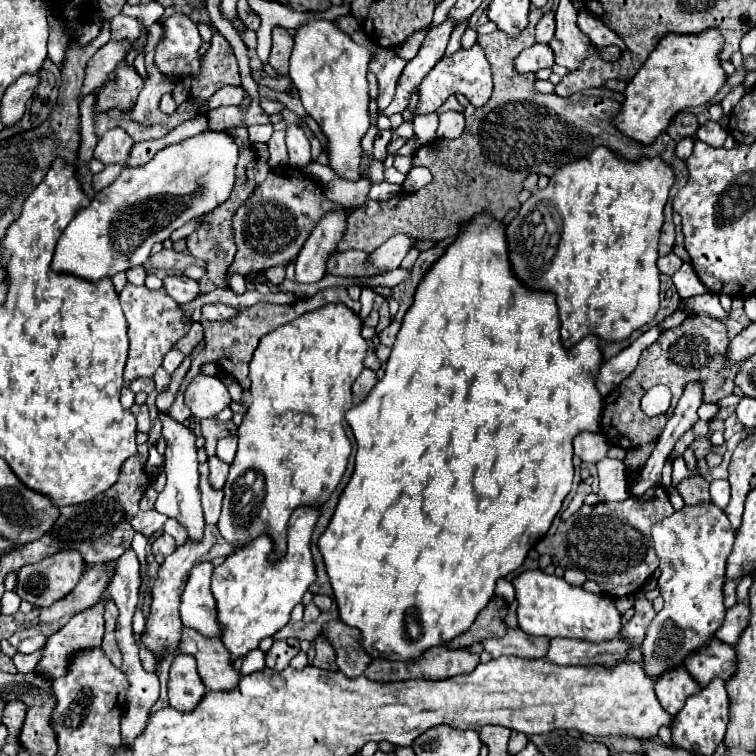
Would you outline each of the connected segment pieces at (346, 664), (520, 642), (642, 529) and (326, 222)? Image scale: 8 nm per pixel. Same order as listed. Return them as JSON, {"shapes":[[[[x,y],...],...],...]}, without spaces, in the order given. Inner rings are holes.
{"shapes":[[[[330,620],[322,626],[320,636],[324,636],[334,652],[336,652],[336,664],[338,670],[344,672],[350,678],[356,678],[364,674],[366,666],[372,662],[372,658],[360,648],[358,644],[358,630],[342,624],[340,620]]],[[[508,628],[502,638],[488,638],[482,642],[484,650],[492,654],[492,658],[500,656],[518,656],[518,658],[544,658],[548,652],[548,638],[534,638],[520,628]]],[[[662,486],[650,488],[648,492],[644,492],[644,496],[638,498],[628,498],[624,502],[598,502],[596,506],[588,506],[584,504],[578,512],[574,512],[568,520],[562,520],[556,534],[552,536],[552,540],[540,540],[536,550],[540,554],[550,554],[558,558],[558,564],[562,568],[578,568],[584,570],[584,574],[588,576],[588,580],[594,580],[602,592],[610,594],[612,598],[622,598],[622,596],[632,596],[636,594],[644,582],[654,574],[654,570],[658,568],[658,556],[652,548],[652,524],[656,524],[656,520],[662,520],[666,516],[672,516],[674,508],[668,500],[668,494]]],[[[332,210],[322,220],[304,242],[296,258],[296,282],[320,282],[326,274],[326,260],[336,250],[336,244],[346,232],[346,210]]]]}

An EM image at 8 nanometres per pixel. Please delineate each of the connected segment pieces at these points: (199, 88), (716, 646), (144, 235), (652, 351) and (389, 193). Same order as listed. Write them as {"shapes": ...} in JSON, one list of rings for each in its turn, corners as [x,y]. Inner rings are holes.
{"shapes":[[[[214,26],[212,32],[214,32],[212,44],[202,56],[200,76],[192,80],[192,90],[190,90],[194,96],[200,96],[202,100],[208,100],[216,90],[220,90],[226,84],[240,86],[240,74],[232,46]]],[[[714,638],[706,648],[690,654],[684,662],[684,668],[704,688],[710,684],[710,680],[714,680],[714,676],[722,676],[722,680],[732,678],[736,672],[736,658],[734,646]]],[[[202,132],[198,136],[162,148],[144,166],[124,168],[120,176],[108,188],[100,190],[90,202],[90,206],[80,210],[74,216],[74,220],[66,226],[66,230],[62,232],[56,244],[52,270],[60,274],[78,276],[88,282],[98,282],[104,276],[114,276],[132,266],[144,264],[156,242],[164,242],[166,238],[170,238],[170,234],[176,228],[184,226],[192,218],[212,212],[216,206],[228,200],[236,178],[234,174],[236,160],[238,160],[238,146],[232,136],[224,132]]],[[[706,314],[690,316],[678,328],[662,332],[660,338],[642,352],[636,370],[604,398],[600,434],[604,434],[610,446],[620,446],[626,450],[640,448],[642,444],[648,442],[656,442],[688,382],[700,382],[704,386],[702,402],[706,404],[714,404],[720,398],[732,394],[734,378],[738,374],[738,364],[728,364],[726,356],[728,356],[726,326],[720,320],[710,318]],[[656,384],[666,384],[672,390],[672,404],[668,408],[668,414],[648,418],[640,410],[640,398]]],[[[382,182],[380,184],[372,184],[368,198],[371,200],[386,201],[399,192],[401,192],[401,185],[392,184],[388,182]]]]}

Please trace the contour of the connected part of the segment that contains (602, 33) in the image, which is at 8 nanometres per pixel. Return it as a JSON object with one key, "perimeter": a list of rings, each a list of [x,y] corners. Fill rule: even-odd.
{"perimeter":[[[579,11],[577,17],[578,28],[582,30],[598,47],[608,45],[618,45],[621,51],[626,51],[627,47],[623,40],[611,31],[601,20],[588,11]]]}

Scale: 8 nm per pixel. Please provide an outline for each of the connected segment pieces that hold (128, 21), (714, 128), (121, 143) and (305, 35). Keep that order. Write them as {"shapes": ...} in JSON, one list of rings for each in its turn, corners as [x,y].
{"shapes":[[[[118,14],[110,20],[110,34],[112,34],[114,42],[126,40],[130,44],[130,50],[132,50],[136,46],[136,40],[142,36],[142,30],[140,30],[140,24],[134,18]]],[[[708,120],[708,122],[704,122],[700,128],[698,128],[698,132],[696,132],[696,138],[700,140],[700,142],[706,142],[706,144],[710,144],[710,146],[722,146],[722,142],[726,140],[726,130],[722,130],[722,126],[718,124],[718,122],[712,122],[712,120]]],[[[114,128],[114,130],[108,130],[98,140],[94,158],[106,166],[108,164],[126,164],[132,146],[134,146],[134,140],[122,128]]],[[[314,20],[306,26],[302,26],[294,38],[294,52],[290,56],[290,78],[300,94],[302,106],[312,116],[318,126],[322,128],[326,136],[326,152],[328,152],[328,166],[344,180],[358,182],[360,180],[360,160],[362,160],[362,146],[360,140],[364,138],[370,120],[368,120],[368,104],[370,104],[370,94],[368,94],[368,62],[370,62],[370,50],[364,46],[356,44],[346,36],[334,22],[328,20]]]]}

